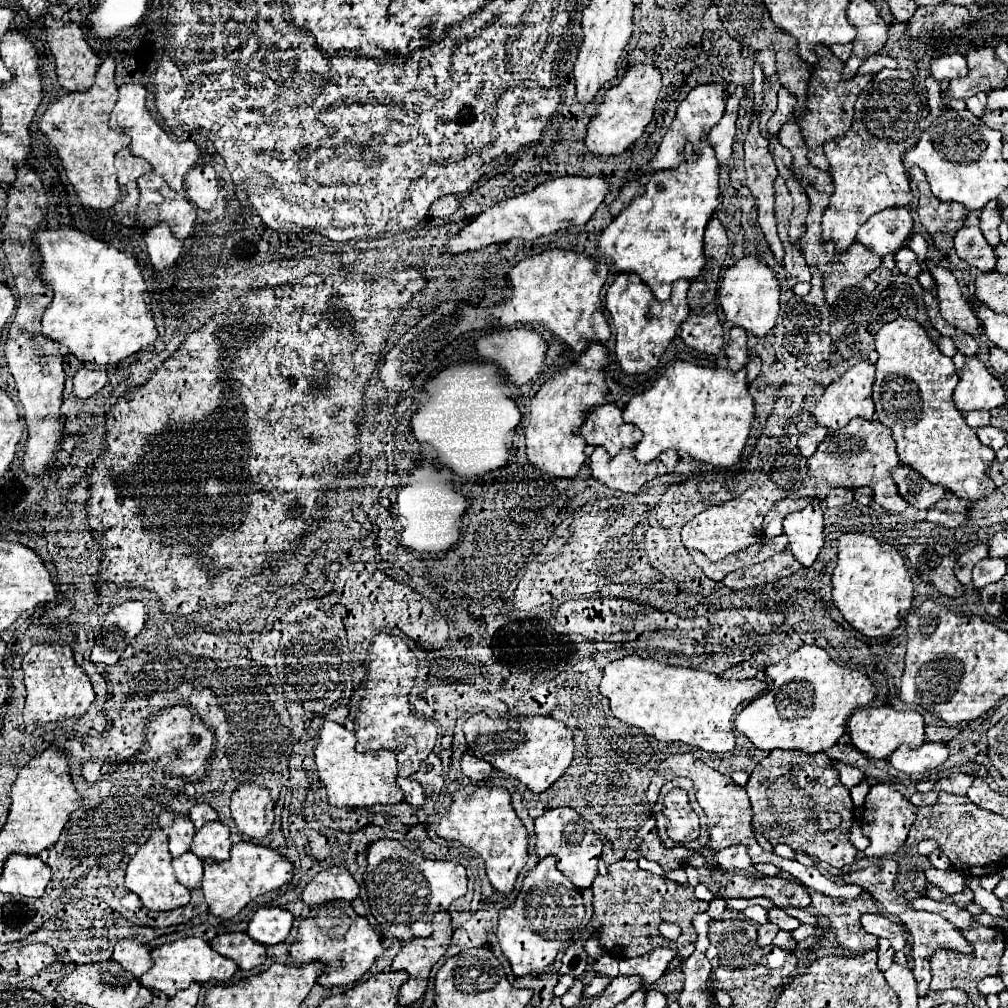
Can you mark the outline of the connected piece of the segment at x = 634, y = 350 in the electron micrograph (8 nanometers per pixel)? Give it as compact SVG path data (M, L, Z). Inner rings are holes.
M619 274L617 280L609 286L605 304L607 304L607 310L611 312L615 334L617 334L615 356L625 374L637 376L657 366L661 354L671 344L679 324L689 316L687 288L689 288L689 280L677 280L673 284L671 300L659 302L653 296L653 292L639 280L637 274Z

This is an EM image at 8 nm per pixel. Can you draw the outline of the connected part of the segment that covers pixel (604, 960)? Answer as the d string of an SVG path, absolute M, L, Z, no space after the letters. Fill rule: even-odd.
M603 954L601 958L597 958L593 968L595 968L597 974L605 974L609 978L617 976L617 960L613 956L609 956L609 954Z

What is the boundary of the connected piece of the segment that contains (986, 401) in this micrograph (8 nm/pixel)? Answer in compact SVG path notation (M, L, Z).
M969 358L959 376L953 400L961 412L971 412L993 410L1003 406L1007 398L1001 382L985 368L985 364L977 358Z

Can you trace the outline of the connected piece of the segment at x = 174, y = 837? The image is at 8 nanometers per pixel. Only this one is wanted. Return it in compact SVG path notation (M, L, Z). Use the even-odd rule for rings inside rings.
M177 816L173 826L169 828L169 852L173 858L189 852L191 840L193 840L193 822L185 816Z

